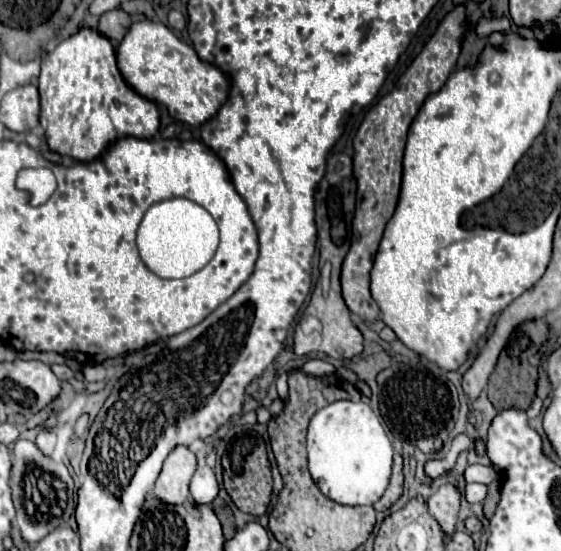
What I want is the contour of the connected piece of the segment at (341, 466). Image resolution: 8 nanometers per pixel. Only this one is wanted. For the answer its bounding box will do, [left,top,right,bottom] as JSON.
[307,401,393,505]

